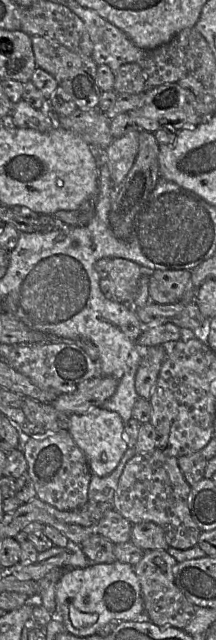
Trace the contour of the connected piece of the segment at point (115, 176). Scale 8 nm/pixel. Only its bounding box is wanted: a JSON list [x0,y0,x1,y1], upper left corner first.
[106,128,140,186]

